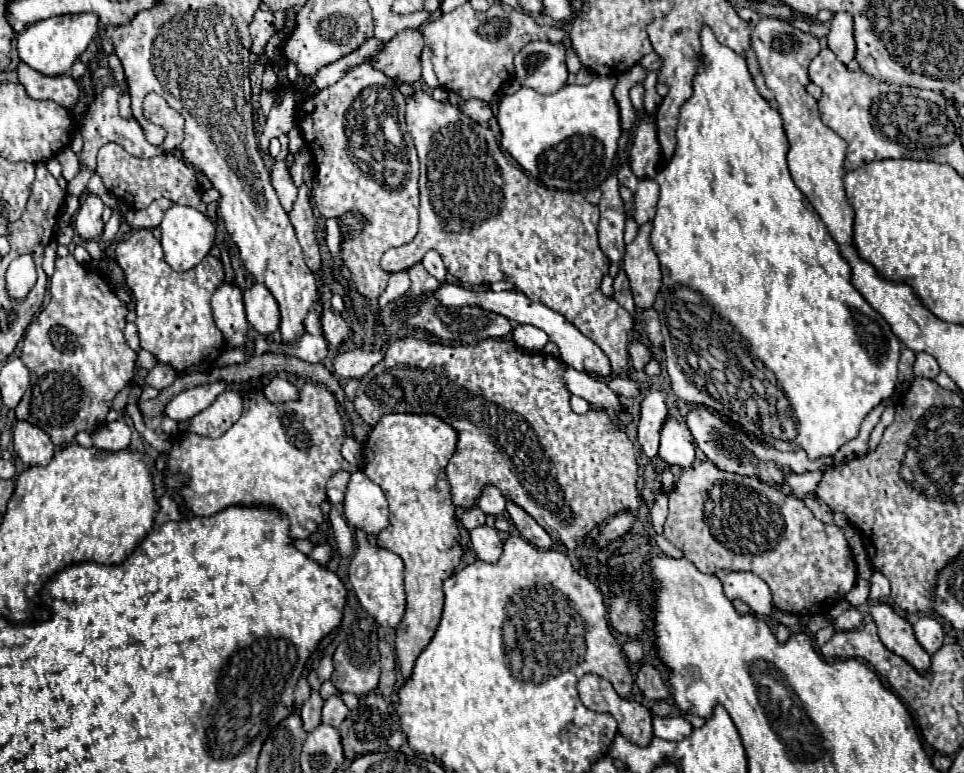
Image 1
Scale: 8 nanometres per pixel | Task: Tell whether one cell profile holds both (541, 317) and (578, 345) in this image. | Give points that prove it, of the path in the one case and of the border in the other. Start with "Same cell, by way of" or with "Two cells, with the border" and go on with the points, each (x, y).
Same cell, by way of (559, 329)

